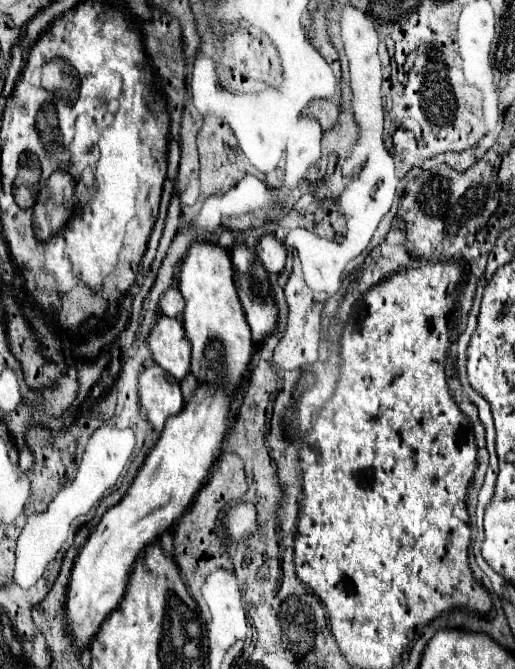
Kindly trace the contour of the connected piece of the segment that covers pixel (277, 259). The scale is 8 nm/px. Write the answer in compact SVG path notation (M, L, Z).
M266 234L260 238L260 242L256 244L256 254L270 274L282 272L284 262L286 262L286 250L282 242L276 240L272 234Z

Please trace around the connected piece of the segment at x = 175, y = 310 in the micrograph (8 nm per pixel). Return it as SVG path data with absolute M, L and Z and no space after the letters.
M168 288L160 298L160 312L170 318L180 318L184 312L184 298L178 288Z

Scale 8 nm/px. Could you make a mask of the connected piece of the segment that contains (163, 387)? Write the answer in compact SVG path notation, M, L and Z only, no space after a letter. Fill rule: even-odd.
M158 364L146 368L140 374L140 406L154 430L162 432L166 418L178 414L184 406L178 380L172 380Z

